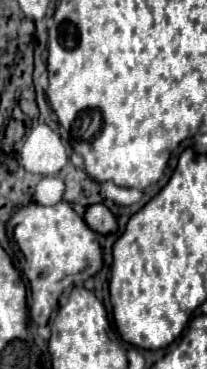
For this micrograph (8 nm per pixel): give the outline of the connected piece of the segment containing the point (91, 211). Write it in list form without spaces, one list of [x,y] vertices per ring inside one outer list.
[[[92,204],[86,208],[84,222],[98,234],[110,234],[116,232],[116,218],[104,204]]]

